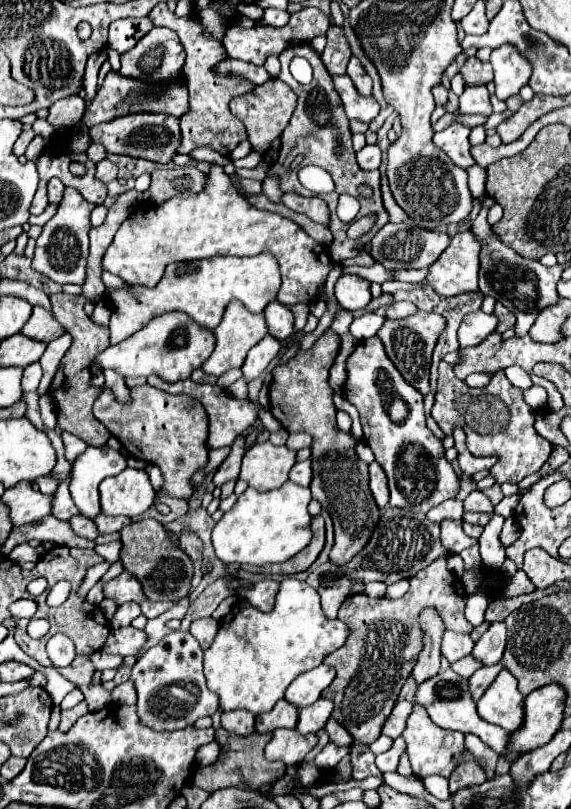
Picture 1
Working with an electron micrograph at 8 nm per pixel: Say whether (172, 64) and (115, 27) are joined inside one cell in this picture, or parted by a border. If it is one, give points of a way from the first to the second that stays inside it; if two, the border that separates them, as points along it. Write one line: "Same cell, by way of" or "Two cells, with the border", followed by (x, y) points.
Two cells, with the border (121, 55), (131, 50), (138, 43), (138, 40), (148, 34), (153, 27)

